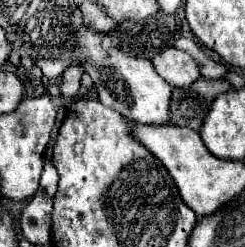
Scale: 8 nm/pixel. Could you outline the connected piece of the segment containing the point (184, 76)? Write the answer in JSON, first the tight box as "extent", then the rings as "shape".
{"extent":[153,47,199,87],"shape":[[[175,47],[165,49],[153,57],[153,67],[171,87],[191,85],[199,77],[197,63],[185,51]]]}

